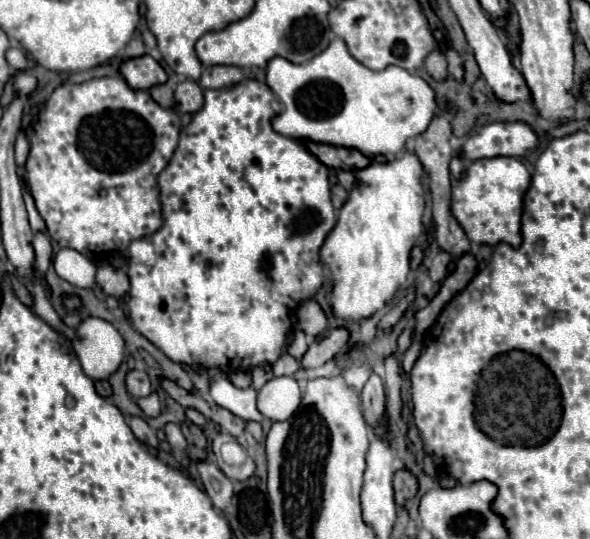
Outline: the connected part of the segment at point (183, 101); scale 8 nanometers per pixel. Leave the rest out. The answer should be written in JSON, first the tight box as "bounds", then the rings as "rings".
{"bounds":[176,79,204,113],"rings":[[[190,79],[182,81],[178,87],[176,87],[176,105],[178,105],[178,111],[184,111],[184,113],[196,113],[202,103],[204,103],[204,91],[202,87]]]}

